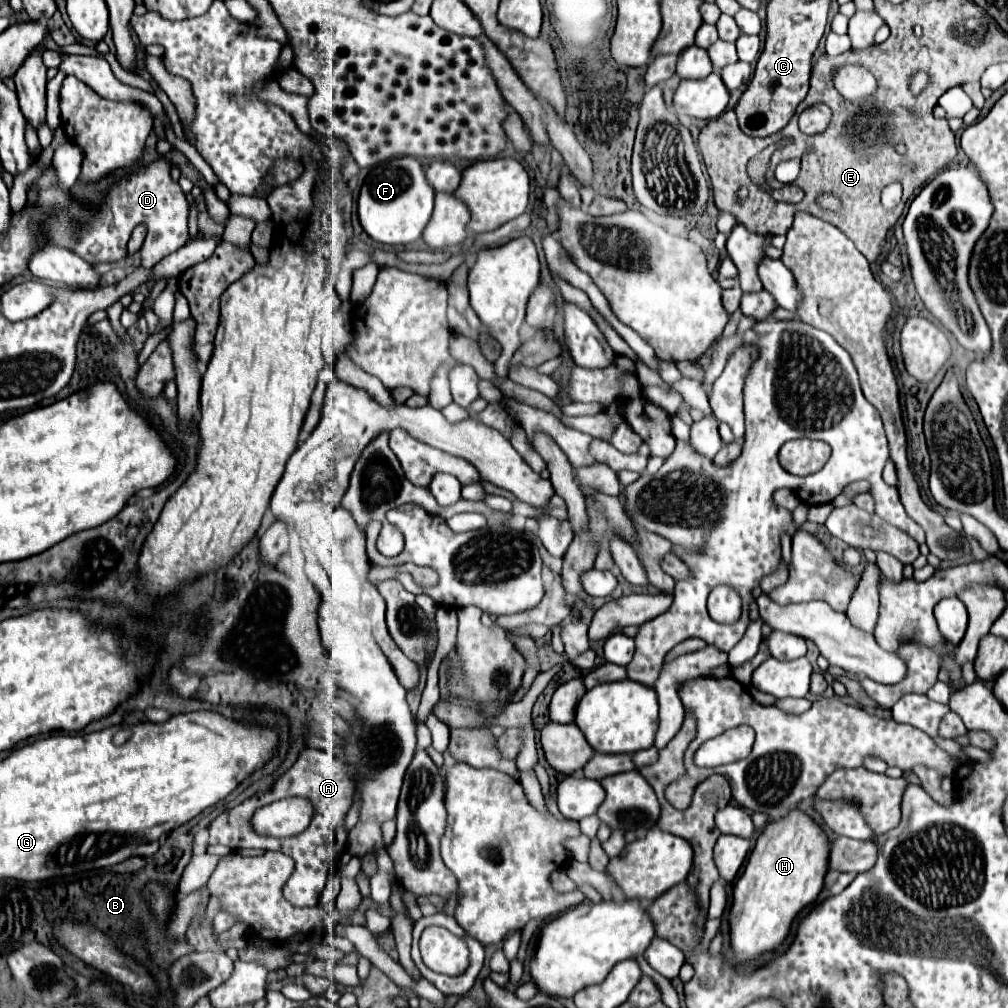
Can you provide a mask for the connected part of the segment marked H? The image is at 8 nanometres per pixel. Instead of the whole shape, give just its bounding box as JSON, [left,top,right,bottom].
[729,807,829,963]

